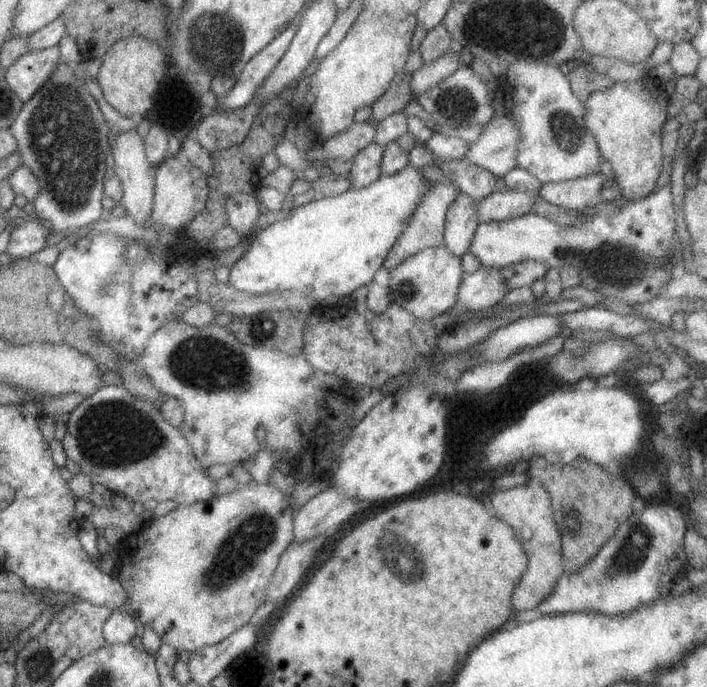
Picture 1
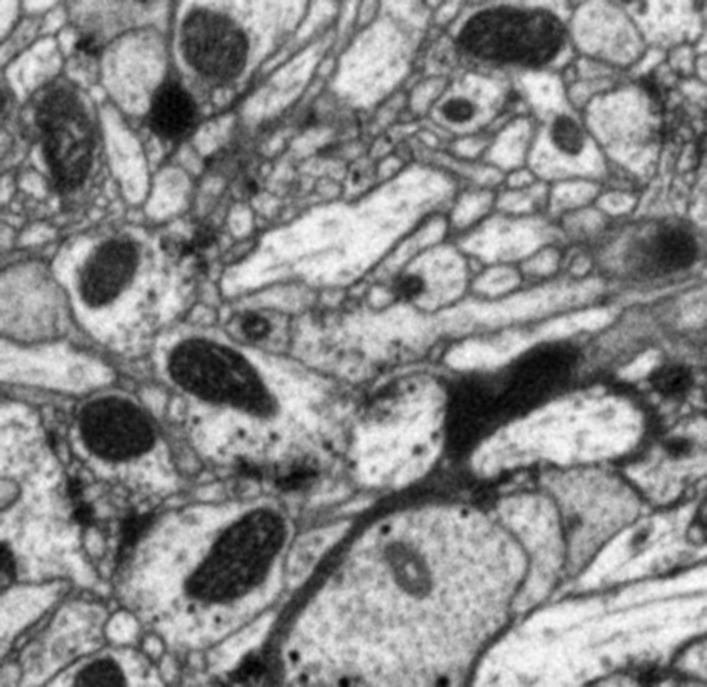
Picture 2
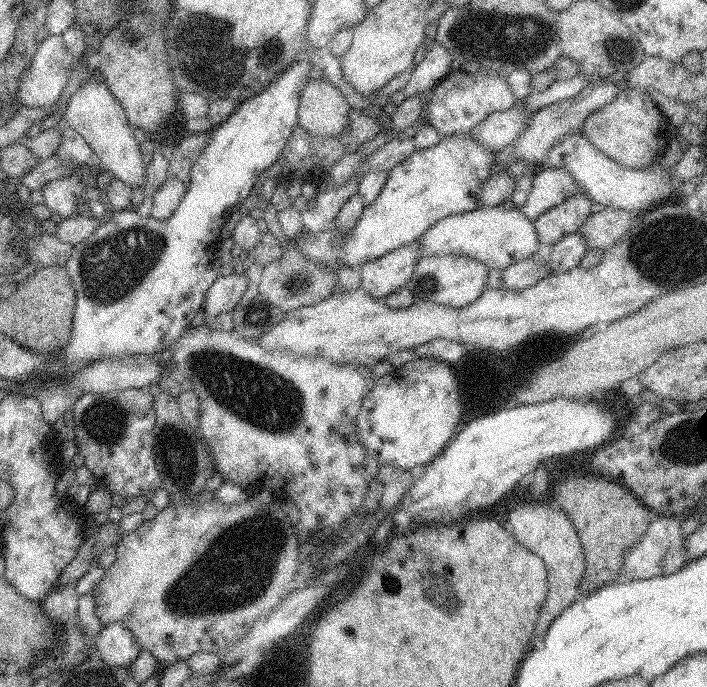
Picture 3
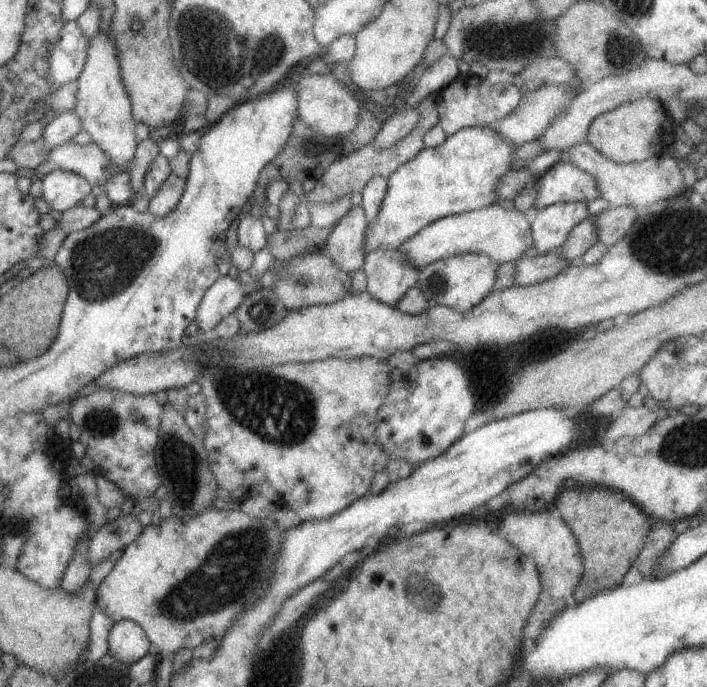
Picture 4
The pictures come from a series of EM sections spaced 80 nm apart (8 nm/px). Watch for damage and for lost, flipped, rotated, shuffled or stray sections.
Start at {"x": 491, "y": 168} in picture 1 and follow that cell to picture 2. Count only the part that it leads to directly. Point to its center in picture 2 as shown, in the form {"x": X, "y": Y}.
{"x": 507, "y": 150}

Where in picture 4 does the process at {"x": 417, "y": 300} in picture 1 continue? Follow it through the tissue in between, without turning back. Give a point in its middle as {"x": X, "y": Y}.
{"x": 461, "y": 282}

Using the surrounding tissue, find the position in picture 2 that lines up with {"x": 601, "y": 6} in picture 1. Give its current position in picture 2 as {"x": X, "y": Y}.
{"x": 595, "y": 7}

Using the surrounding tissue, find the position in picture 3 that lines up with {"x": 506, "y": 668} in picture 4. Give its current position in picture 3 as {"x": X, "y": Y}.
{"x": 524, "y": 675}

